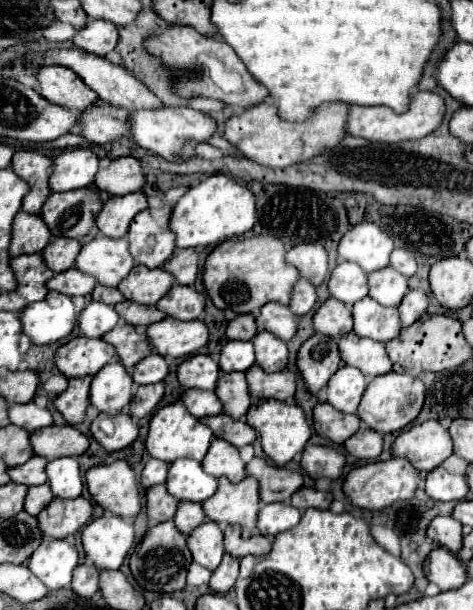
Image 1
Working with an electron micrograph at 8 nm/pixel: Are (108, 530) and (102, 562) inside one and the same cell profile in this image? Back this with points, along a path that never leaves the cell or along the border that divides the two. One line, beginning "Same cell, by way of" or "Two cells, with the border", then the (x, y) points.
Same cell, by way of (101, 546)

